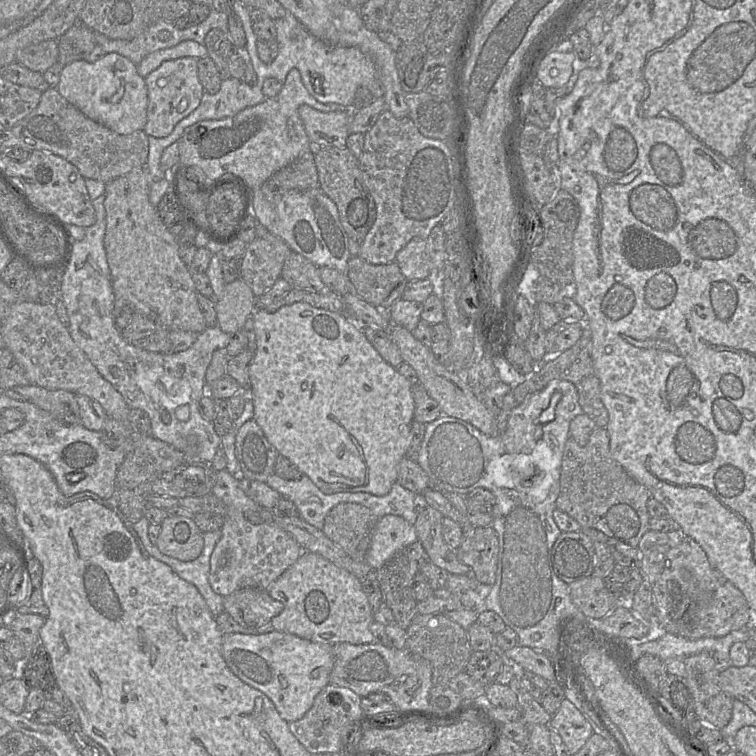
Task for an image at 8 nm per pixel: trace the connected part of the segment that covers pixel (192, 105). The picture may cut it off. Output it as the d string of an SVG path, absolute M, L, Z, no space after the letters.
M182 57L164 61L144 79L148 91L147 122L144 132L156 138L168 136L183 118L200 104L204 88L198 78L198 58Z

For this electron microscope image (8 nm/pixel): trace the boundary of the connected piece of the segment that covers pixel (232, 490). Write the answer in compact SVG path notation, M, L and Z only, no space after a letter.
M223 469L217 471L212 488L212 493L226 506L221 537L211 553L209 571L211 588L221 596L246 587L266 590L303 552L295 538L285 530L268 524L254 524L245 517L245 512L254 512L262 506L246 495L239 481L240 476Z

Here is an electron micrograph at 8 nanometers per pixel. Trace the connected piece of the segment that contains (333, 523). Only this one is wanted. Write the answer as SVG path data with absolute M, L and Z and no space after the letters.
M341 502L325 516L322 531L352 559L365 561L378 519L362 504Z

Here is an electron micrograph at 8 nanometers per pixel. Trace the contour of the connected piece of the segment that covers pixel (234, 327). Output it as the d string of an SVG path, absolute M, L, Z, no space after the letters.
M242 278L225 284L221 298L215 299L217 326L228 334L242 329L256 309L256 298Z

